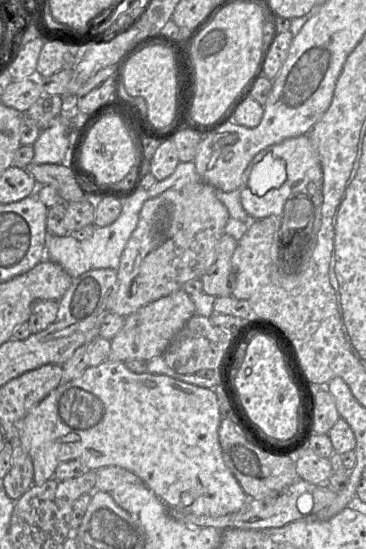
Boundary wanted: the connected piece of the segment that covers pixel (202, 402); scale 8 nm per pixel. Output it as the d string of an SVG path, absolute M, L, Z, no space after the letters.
M106 360L97 366L87 367L78 378L60 384L35 408L33 408L25 418L21 420L19 443L32 459L34 468L33 485L42 485L47 480L54 478L57 467L61 463L70 460L78 460L82 462L89 470L97 470L108 466L118 466L139 476L145 485L150 488L169 507L170 510L177 510L181 513L218 517L239 511L248 500L248 496L223 459L218 435L221 420L222 416L219 411L218 398L214 389L201 388L171 378L167 375L157 375L148 372L136 374L130 371L124 362Z

